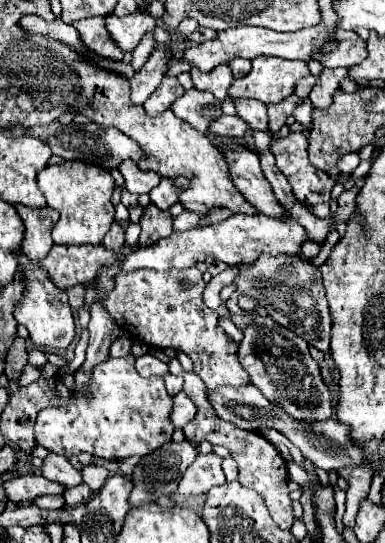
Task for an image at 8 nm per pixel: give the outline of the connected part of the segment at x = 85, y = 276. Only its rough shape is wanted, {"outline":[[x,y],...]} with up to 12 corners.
{"outline":[[54,245],[40,263],[60,289],[126,259],[104,245]]}

